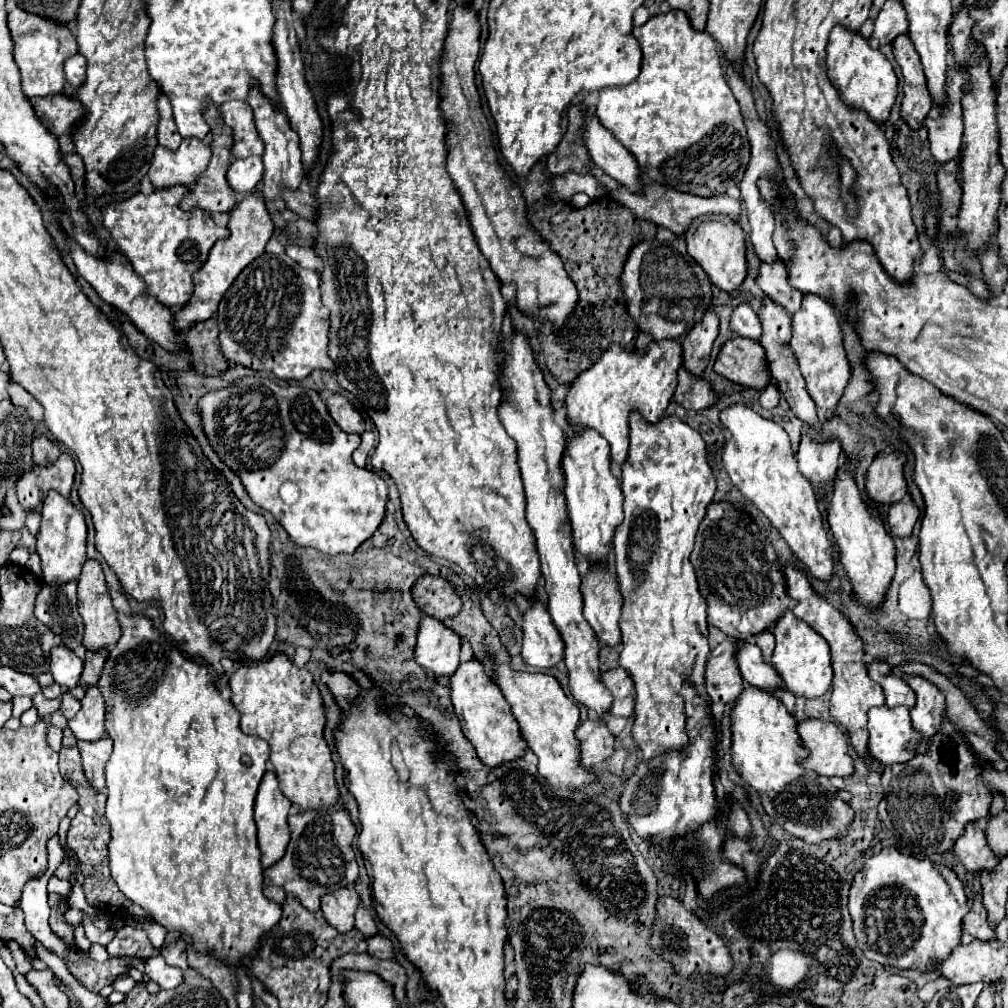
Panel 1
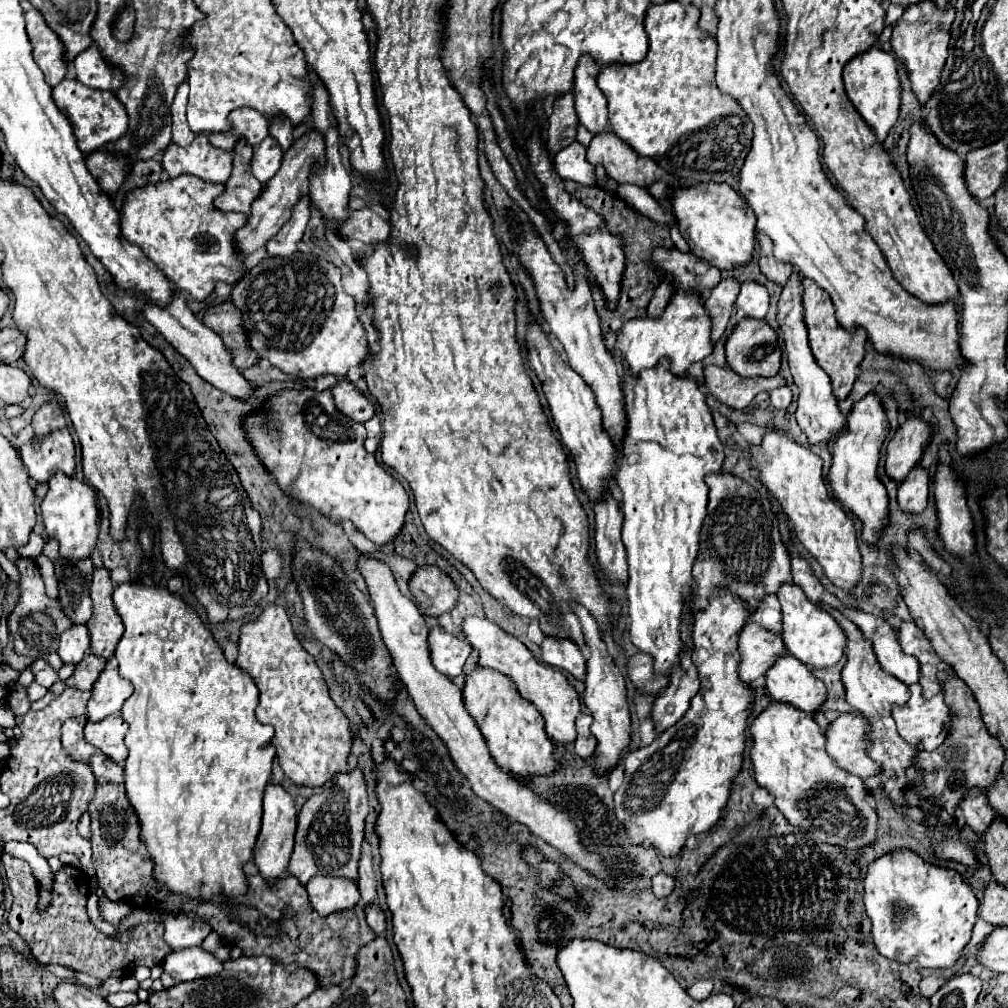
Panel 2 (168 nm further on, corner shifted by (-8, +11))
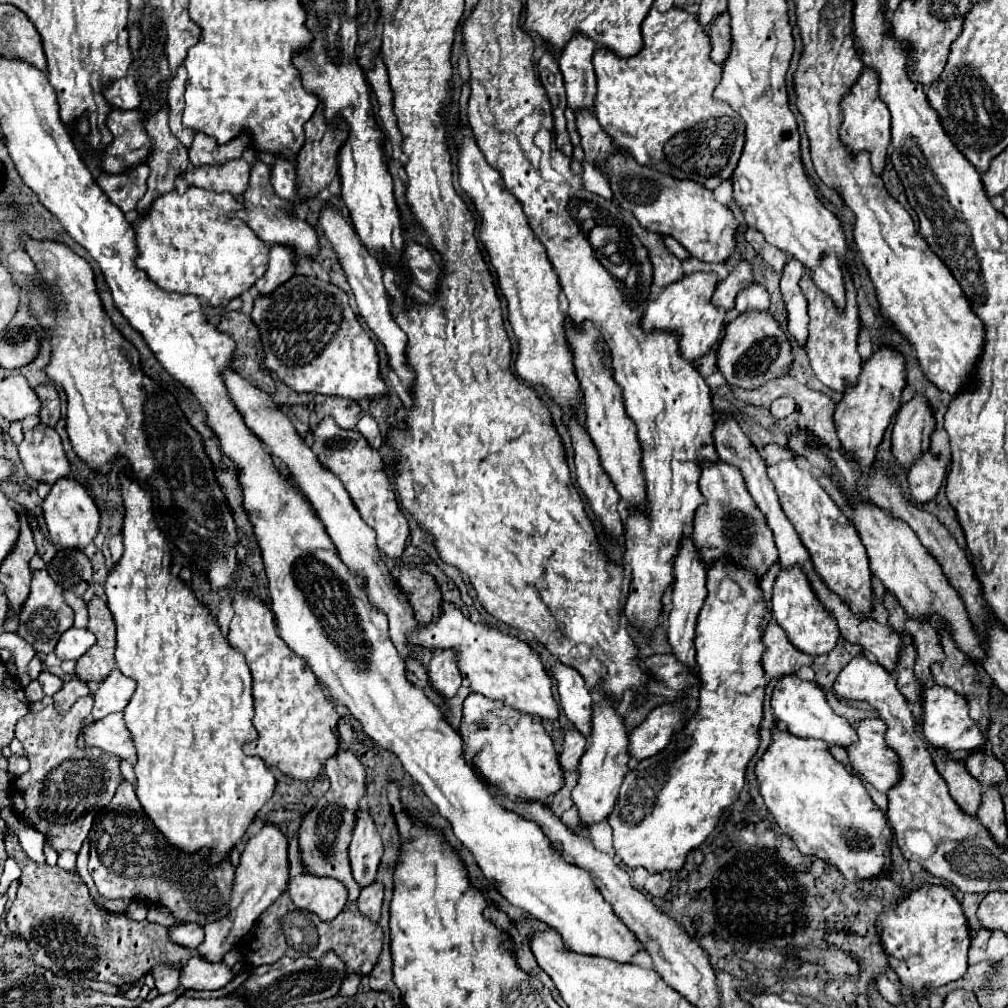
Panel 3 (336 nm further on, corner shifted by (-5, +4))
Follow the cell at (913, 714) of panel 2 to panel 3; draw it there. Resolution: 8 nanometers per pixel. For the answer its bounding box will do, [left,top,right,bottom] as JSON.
[921,686,987,752]

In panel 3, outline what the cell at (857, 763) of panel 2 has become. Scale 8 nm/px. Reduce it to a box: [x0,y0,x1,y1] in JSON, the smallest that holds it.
[847,718,901,792]

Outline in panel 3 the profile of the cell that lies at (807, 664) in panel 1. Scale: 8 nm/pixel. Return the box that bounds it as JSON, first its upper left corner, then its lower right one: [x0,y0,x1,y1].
[771,568,839,656]

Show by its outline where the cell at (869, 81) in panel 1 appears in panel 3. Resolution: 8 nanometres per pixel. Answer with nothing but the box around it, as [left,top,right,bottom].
[839,70,891,176]

